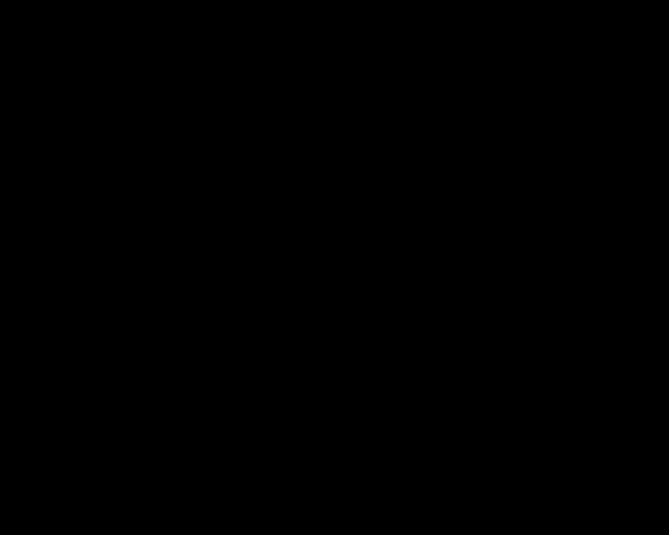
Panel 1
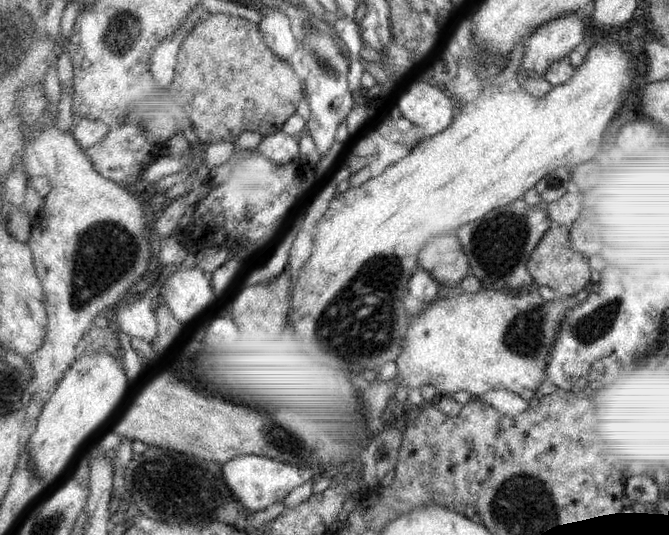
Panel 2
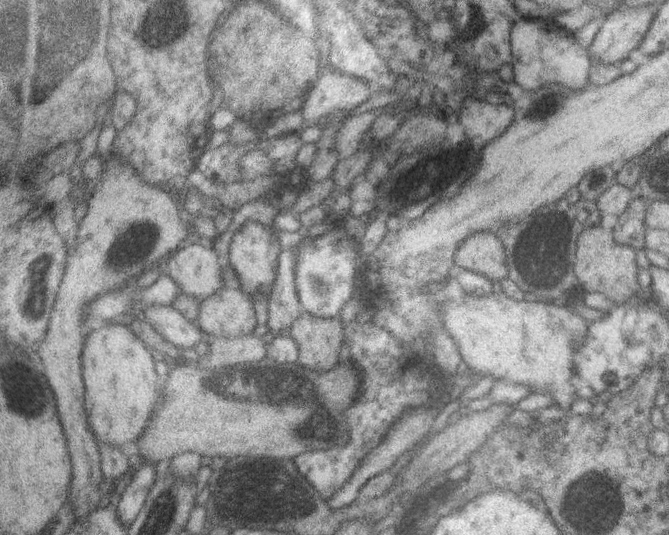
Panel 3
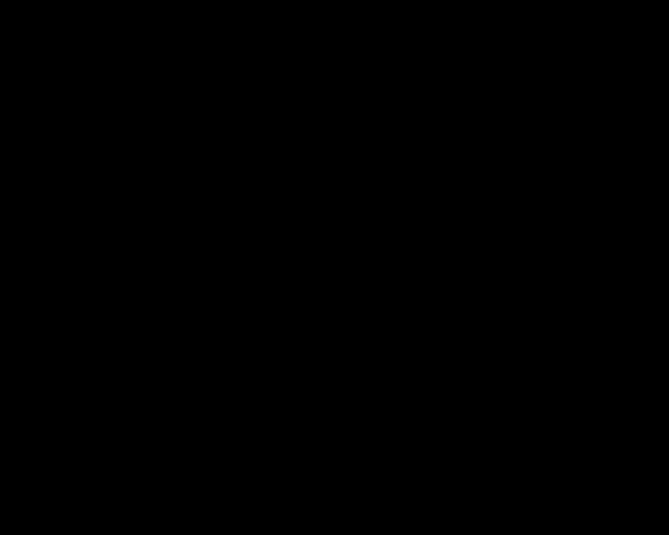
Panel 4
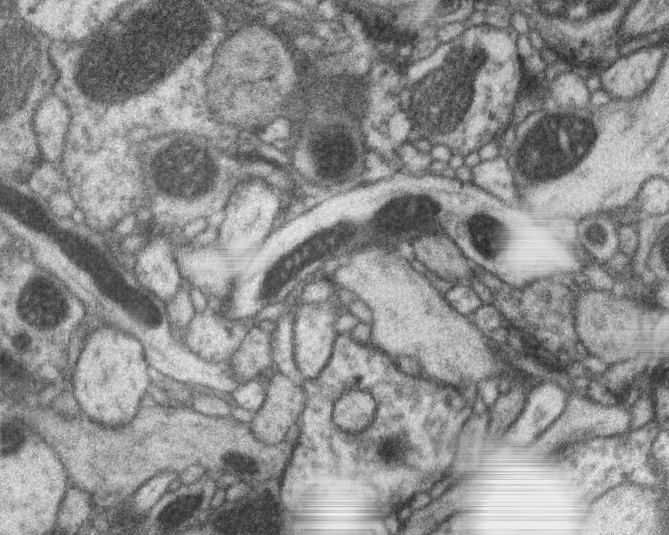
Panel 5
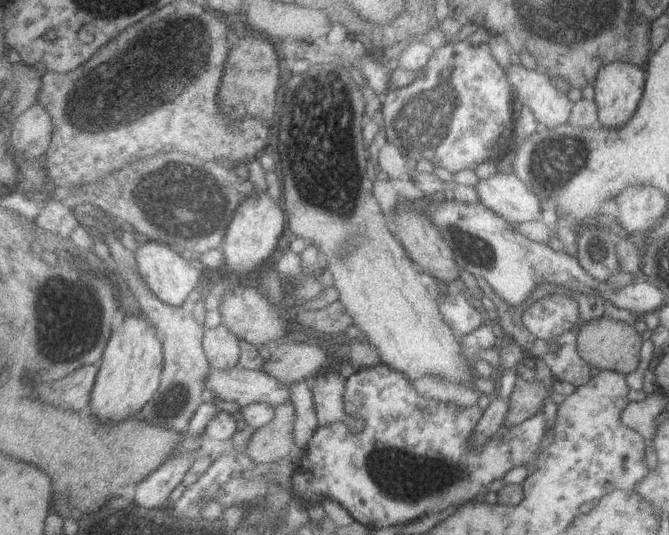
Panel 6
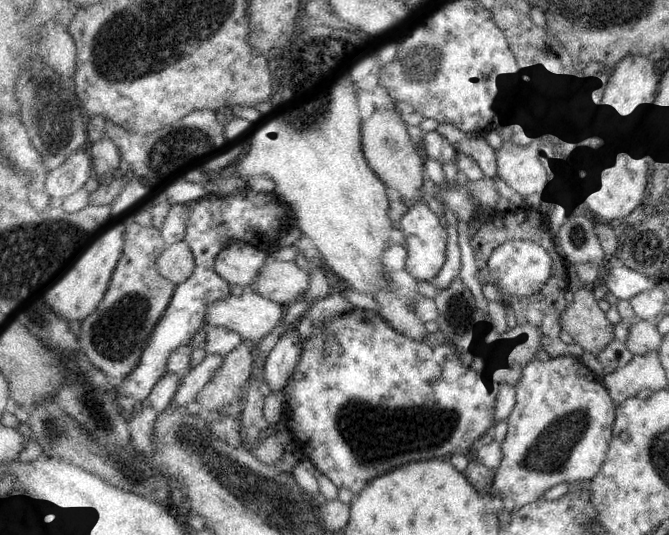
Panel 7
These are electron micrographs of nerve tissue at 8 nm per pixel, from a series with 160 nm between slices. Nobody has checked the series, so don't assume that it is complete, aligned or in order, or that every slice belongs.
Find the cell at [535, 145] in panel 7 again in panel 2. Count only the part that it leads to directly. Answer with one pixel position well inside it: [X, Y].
[431, 109]

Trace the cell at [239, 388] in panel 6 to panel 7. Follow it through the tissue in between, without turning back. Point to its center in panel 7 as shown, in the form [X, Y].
[250, 314]

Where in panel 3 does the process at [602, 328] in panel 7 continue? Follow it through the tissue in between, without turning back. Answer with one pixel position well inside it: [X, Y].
[602, 264]

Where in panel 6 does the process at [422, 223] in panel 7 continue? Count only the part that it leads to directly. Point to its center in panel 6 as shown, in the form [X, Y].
[459, 311]

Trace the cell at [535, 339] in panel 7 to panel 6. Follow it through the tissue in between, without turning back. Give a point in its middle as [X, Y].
[527, 400]

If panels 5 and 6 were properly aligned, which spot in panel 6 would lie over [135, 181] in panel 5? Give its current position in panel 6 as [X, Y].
[134, 204]

